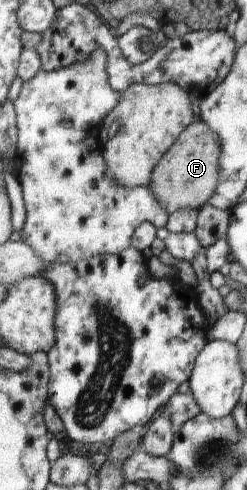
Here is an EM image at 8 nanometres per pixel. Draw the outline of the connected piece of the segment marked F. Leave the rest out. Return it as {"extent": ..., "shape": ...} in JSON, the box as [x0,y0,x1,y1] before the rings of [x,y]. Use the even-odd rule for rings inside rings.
{"extent":[149,121,220,216],"shape":[[[205,121],[193,123],[193,127],[189,127],[181,139],[177,139],[177,147],[165,155],[165,163],[157,167],[157,175],[153,175],[153,187],[149,188],[157,195],[167,215],[171,216],[174,211],[184,208],[199,209],[212,197],[220,181],[220,151],[220,140]]]}

